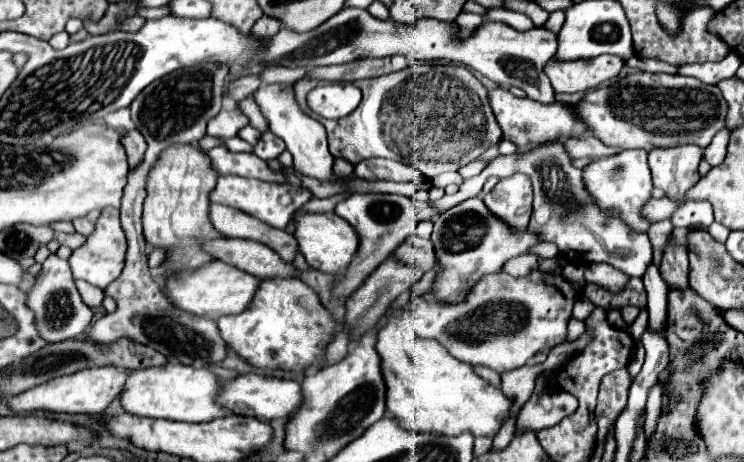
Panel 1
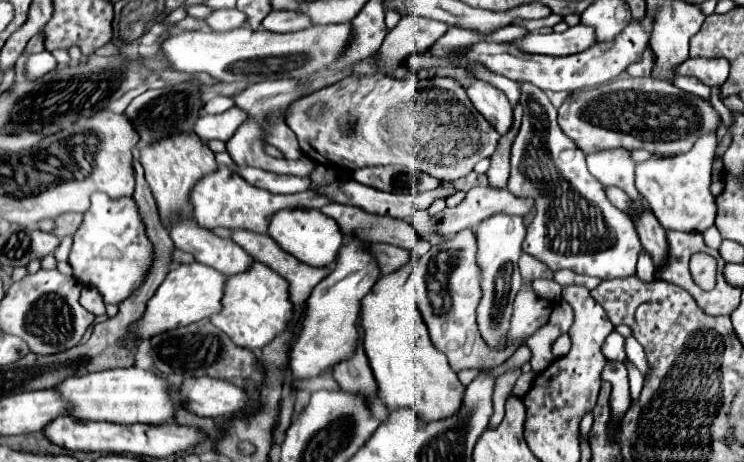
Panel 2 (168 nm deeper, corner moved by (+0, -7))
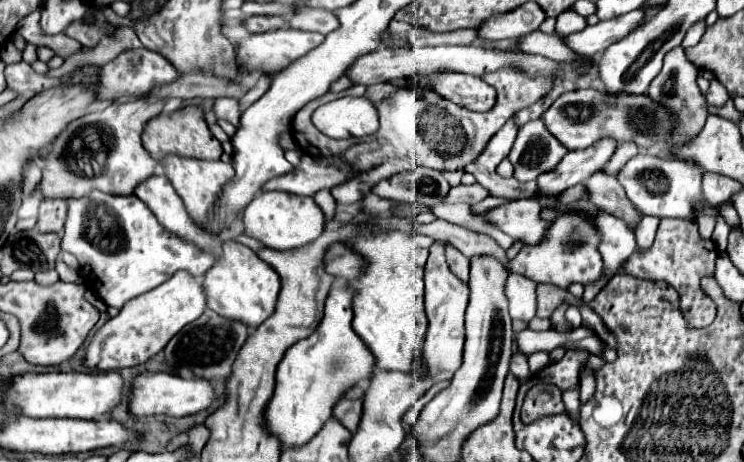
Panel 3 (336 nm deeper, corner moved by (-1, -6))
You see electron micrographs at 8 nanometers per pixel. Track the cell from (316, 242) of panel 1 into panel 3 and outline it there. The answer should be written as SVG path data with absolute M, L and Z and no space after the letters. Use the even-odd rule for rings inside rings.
M261 191L243 211L243 233L261 241L271 249L297 249L323 233L323 211L317 207L313 197L299 197L283 191Z

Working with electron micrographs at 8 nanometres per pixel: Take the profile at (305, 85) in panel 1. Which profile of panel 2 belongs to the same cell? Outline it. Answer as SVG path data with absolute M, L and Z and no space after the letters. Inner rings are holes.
M348 76L296 100L288 108L286 122L296 132L302 152L320 164L346 170L402 164L414 172L428 172L440 182L466 176L476 162L496 152L500 140L500 134L468 102L464 86L444 76L430 80ZM320 98L330 108L322 118L312 120L306 110Z

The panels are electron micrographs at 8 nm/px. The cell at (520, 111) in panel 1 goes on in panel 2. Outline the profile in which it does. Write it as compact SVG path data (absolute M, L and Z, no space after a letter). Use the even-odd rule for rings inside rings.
M476 80L474 84L466 86L468 98L476 106L476 110L496 128L500 136L506 136L514 124L514 112L506 98L506 94L488 82Z

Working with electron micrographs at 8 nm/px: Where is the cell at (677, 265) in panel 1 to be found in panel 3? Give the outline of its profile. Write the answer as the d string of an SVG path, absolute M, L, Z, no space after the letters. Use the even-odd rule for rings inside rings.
M597 171L585 181L585 191L591 203L601 207L603 211L609 211L611 215L623 219L631 227L637 227L639 213L635 207L631 207L629 199L625 197L623 187L617 183L613 175L607 175L605 171Z

